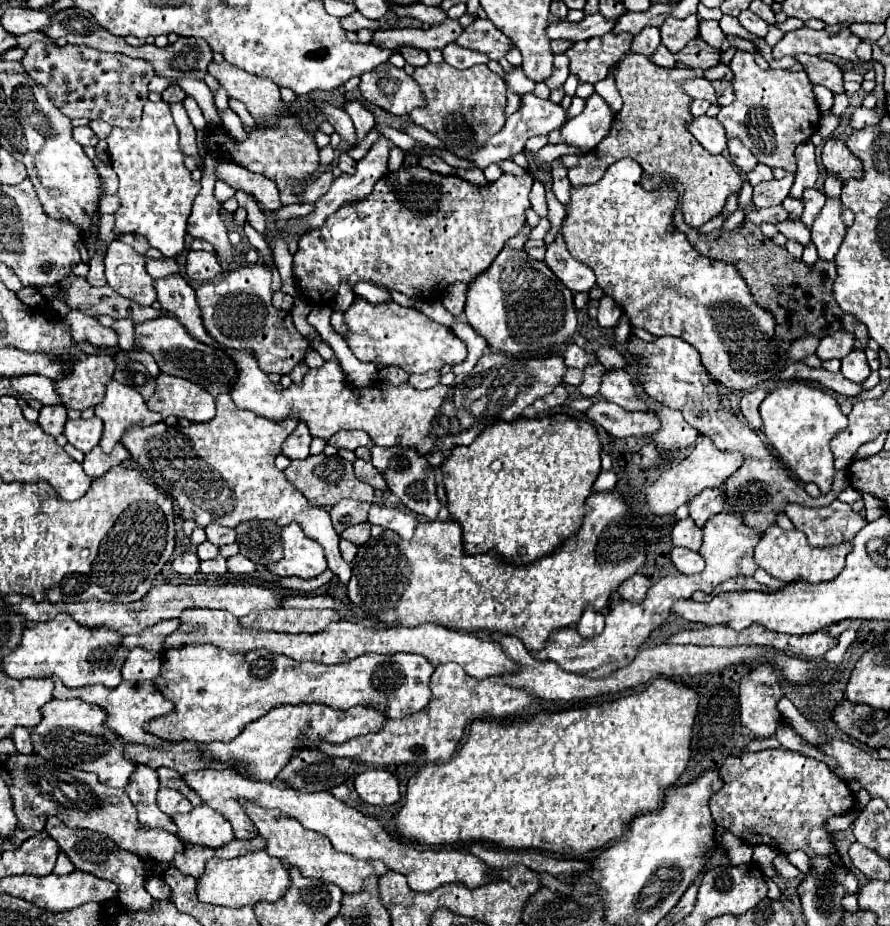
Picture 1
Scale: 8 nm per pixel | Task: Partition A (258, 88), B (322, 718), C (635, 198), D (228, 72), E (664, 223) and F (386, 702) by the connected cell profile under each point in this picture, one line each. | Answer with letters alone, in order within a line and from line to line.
A D
B
C E
F

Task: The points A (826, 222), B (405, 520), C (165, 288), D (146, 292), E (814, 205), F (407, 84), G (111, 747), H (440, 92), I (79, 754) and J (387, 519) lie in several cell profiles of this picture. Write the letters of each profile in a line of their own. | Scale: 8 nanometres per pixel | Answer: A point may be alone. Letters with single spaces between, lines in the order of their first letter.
A
B J
C
D
E
F
G I
H

